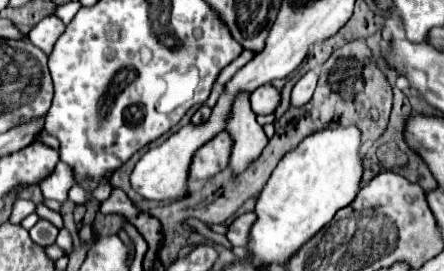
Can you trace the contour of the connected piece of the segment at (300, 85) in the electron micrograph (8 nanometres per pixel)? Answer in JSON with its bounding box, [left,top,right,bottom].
[290,71,318,107]

